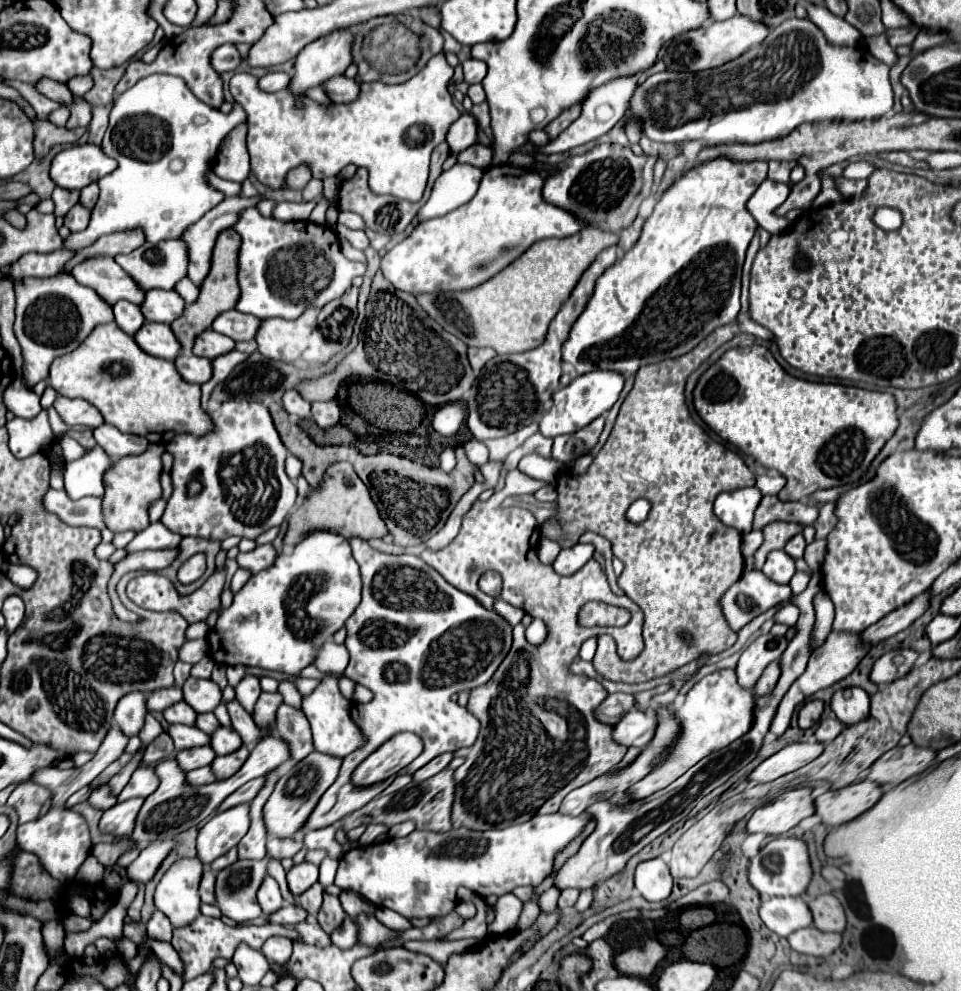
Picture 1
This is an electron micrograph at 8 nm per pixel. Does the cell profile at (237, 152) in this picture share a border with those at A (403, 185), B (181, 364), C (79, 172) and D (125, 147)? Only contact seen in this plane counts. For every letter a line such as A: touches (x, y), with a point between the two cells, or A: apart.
A: touches (247, 147)
B: apart
C: apart
D: touches (221, 141)

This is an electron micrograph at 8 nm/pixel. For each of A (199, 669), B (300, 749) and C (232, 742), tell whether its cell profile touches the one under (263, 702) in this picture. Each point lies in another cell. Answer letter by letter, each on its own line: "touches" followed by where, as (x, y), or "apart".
A: apart
B: touches (275, 713)
C: apart

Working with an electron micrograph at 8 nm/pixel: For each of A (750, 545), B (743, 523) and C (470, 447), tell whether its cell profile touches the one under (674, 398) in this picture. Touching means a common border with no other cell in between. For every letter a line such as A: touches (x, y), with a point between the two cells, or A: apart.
A: touches (740, 548)
B: touches (719, 517)
C: apart

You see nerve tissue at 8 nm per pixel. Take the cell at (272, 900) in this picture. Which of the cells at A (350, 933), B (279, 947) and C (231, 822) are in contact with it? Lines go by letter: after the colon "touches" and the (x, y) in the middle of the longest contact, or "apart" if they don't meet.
A: apart
B: apart
C: apart

